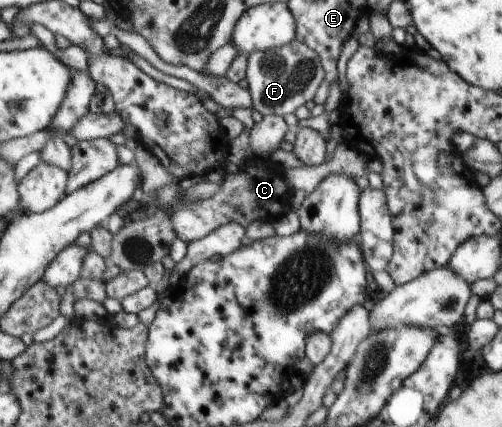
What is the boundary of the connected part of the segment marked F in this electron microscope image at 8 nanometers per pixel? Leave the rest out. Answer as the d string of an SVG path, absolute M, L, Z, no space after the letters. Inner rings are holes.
M299 39L282 48L253 52L250 55L247 77L253 107L263 116L291 115L303 105L308 106L311 101L315 101L326 81L326 75L321 55Z

